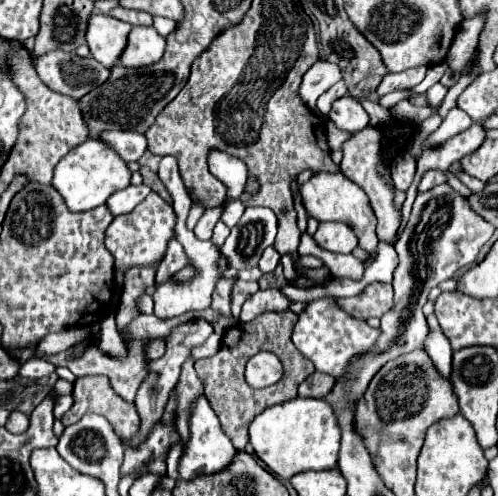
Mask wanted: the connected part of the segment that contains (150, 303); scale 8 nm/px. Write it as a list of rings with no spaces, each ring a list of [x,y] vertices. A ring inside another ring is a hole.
[[[155,284],[148,287],[146,289],[146,295],[142,295],[140,297],[140,301],[138,301],[138,309],[140,309],[140,313],[152,313],[154,311],[154,301],[152,299],[152,294],[156,290]]]

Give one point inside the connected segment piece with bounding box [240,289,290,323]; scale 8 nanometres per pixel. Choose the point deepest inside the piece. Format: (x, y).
(270, 300)

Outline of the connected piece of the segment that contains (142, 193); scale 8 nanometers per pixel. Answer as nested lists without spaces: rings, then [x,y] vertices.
[[[130,185],[122,191],[116,191],[114,195],[110,195],[108,199],[108,207],[114,215],[122,215],[122,213],[130,213],[140,201],[144,201],[148,197],[152,189],[148,185]]]

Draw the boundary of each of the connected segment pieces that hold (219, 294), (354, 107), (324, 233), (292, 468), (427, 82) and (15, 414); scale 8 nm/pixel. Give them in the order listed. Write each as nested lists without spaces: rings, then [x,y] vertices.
[[[220,279],[216,291],[212,295],[212,309],[220,311],[222,315],[231,314],[231,290],[234,280]]]
[[[350,95],[334,101],[332,111],[330,111],[330,119],[334,121],[336,127],[340,127],[342,131],[348,131],[348,133],[356,133],[356,131],[364,129],[370,121],[364,107]]]
[[[320,223],[314,239],[322,249],[334,253],[352,253],[358,247],[358,237],[346,223]]]
[[[296,397],[262,411],[250,425],[250,443],[272,473],[276,473],[280,479],[290,479],[302,471],[336,467],[340,427],[334,409],[330,409],[324,399]]]
[[[446,62],[430,66],[423,81],[420,84],[416,85],[416,87],[409,89],[409,91],[413,93],[426,92],[430,87],[432,87],[432,85],[435,85],[440,81],[448,68],[449,67]]]
[[[12,411],[10,413],[10,419],[6,421],[6,429],[10,431],[10,433],[22,433],[22,431],[26,431],[26,427],[30,427],[30,417],[28,415],[24,415],[24,413],[20,413],[20,411]]]

